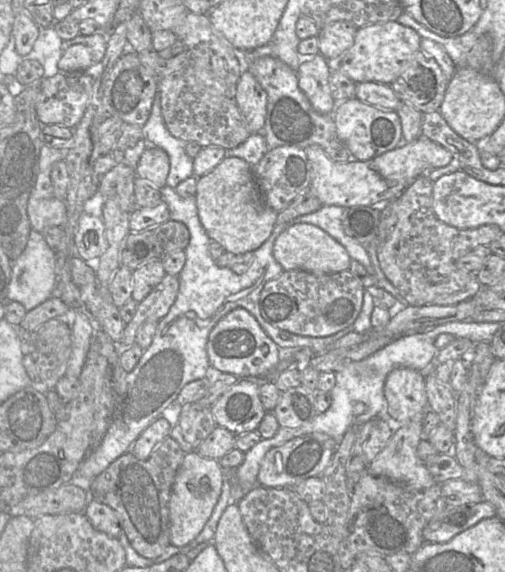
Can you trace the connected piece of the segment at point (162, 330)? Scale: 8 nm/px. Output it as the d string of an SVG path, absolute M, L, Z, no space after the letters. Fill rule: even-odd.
M167 185L159 190L162 201L169 208L169 220L182 222L190 233L189 243L184 249L186 262L178 275L179 292L169 312L158 322L151 345L144 351L136 367L126 374L119 385L118 394L116 394L116 410L111 424L100 445L86 456L79 467L79 475L87 480L98 476L114 460L129 451L141 433L161 417L163 411L177 399L186 384L211 375L212 367L207 353L209 335L215 325L232 310L236 308L248 310L283 352L295 351L303 347L315 352L327 352L328 345L349 333L372 331L371 315L375 305L371 290L365 291L362 309L355 322L335 334L324 337L303 336L274 327L263 318L260 310L259 300L264 285L284 271L274 258L274 243L284 230L294 224L312 224L325 231L347 250L351 260L361 263L375 278L375 270L366 247L343 231L342 221L348 208L336 205L322 206L312 213L298 216L289 222L275 224L271 235L259 248L243 254L232 253L233 256L228 265L219 267L210 253L212 240L198 217L196 197L183 198L174 188ZM236 264L247 265L247 271L237 274L233 269Z

